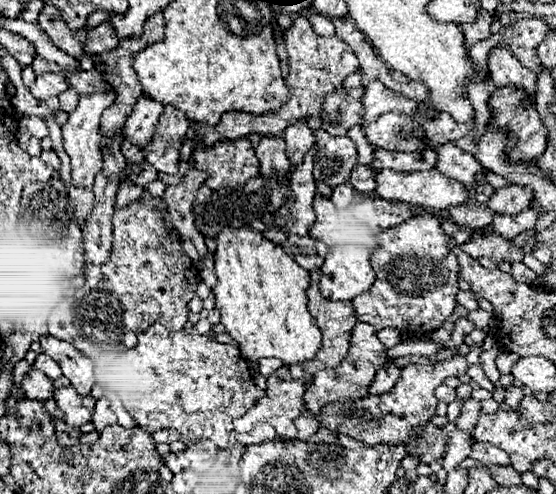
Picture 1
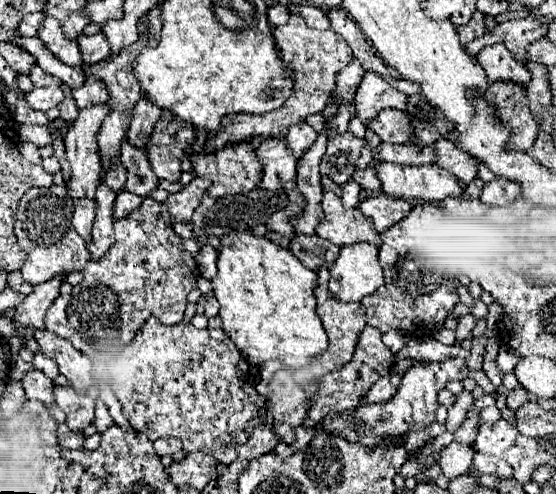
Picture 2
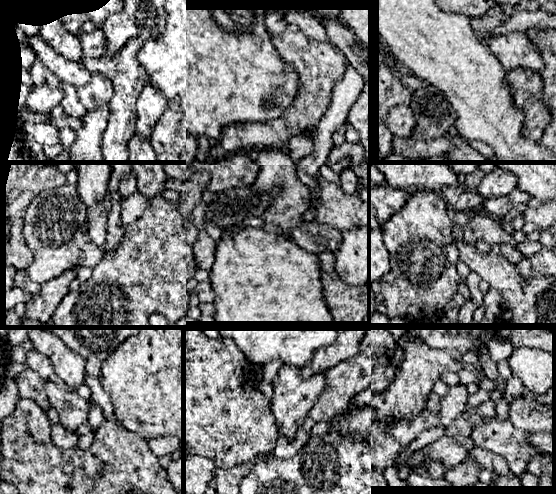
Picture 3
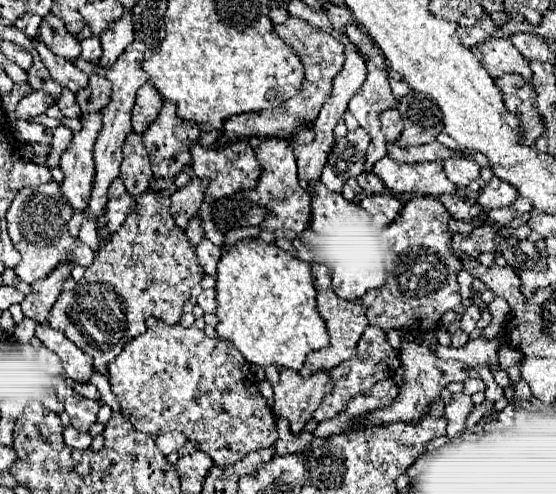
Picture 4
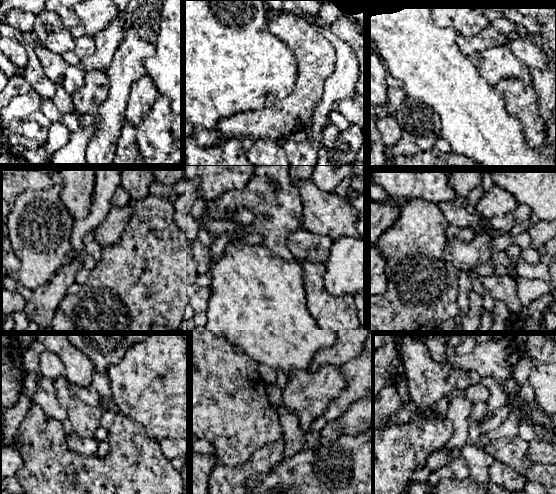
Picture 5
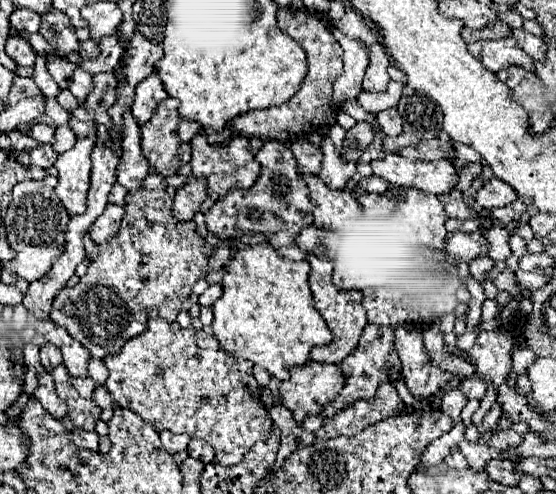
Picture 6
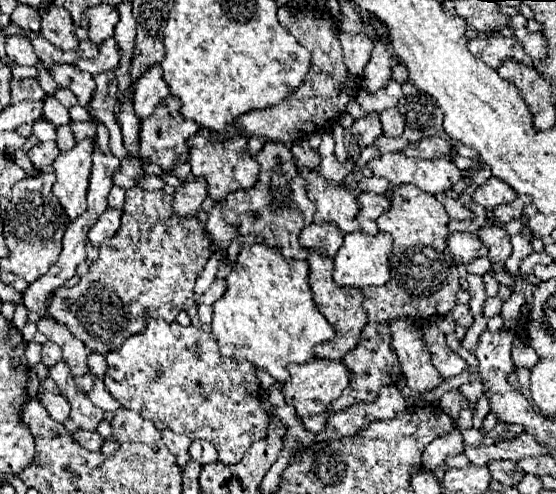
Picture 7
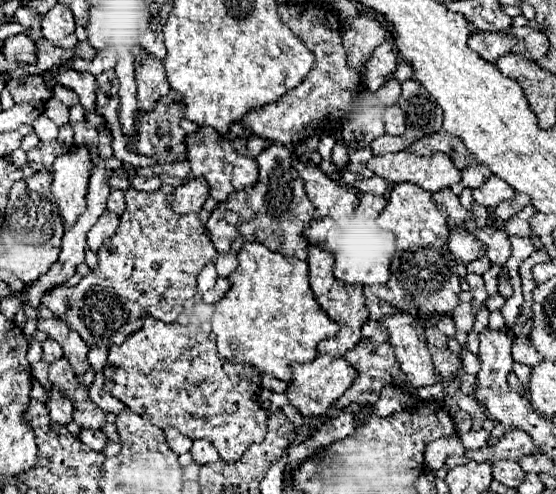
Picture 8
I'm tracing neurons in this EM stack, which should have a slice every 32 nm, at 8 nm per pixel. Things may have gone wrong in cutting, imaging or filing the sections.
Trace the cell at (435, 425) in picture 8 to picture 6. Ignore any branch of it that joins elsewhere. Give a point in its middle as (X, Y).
(362, 480)

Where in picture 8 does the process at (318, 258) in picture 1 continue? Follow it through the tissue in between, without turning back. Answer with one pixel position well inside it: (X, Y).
(326, 233)

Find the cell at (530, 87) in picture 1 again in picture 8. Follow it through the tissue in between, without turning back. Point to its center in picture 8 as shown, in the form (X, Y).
(490, 46)

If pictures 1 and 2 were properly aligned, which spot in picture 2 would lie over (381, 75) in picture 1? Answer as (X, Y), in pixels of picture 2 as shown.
(377, 69)

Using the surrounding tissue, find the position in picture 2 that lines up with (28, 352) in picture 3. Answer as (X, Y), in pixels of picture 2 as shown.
(35, 351)

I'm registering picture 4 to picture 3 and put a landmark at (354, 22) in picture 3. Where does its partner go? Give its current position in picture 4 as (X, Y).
(356, 10)

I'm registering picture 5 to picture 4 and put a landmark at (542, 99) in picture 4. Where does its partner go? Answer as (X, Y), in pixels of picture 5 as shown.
(541, 107)

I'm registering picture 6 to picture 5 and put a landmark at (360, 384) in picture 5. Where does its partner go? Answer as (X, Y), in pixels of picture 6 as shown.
(353, 384)

